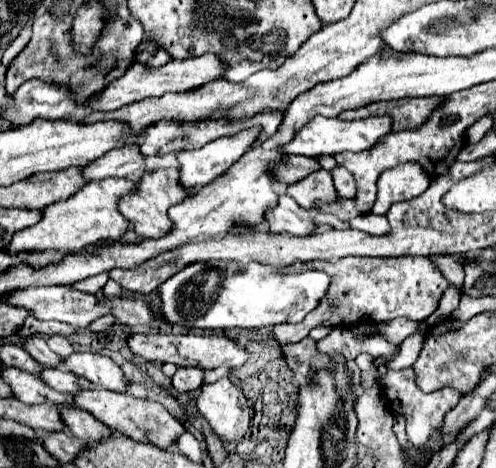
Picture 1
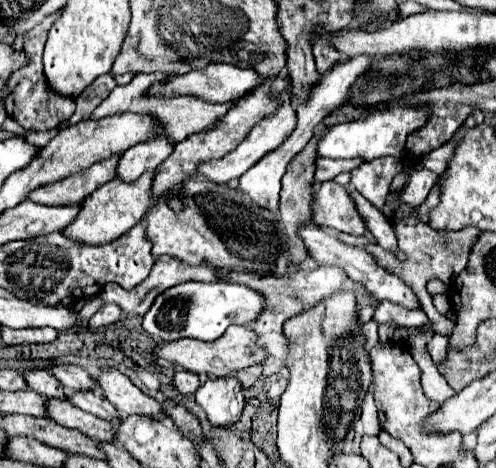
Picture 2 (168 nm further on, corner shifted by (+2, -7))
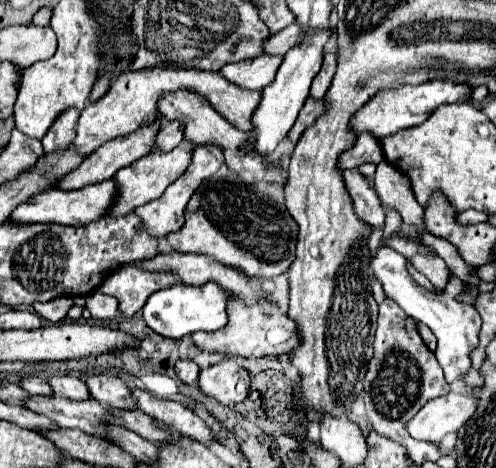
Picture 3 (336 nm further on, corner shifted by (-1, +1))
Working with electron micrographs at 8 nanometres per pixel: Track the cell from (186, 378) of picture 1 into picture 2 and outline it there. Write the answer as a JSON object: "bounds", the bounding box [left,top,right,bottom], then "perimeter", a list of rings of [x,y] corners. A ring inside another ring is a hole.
{"bounds":[174,370,200,394],"perimeter":[[[178,370],[176,376],[174,376],[174,386],[182,392],[182,394],[194,394],[200,386],[198,382],[198,376],[194,372],[188,372],[188,370]]]}

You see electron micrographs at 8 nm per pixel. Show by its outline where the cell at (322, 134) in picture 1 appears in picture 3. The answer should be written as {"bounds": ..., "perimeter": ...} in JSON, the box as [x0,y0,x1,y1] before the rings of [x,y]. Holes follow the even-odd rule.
{"bounds":[349,80,469,140],"perimeter":[[[429,80],[429,82],[419,84],[419,86],[403,86],[403,88],[395,88],[395,90],[383,90],[383,92],[377,92],[377,96],[373,100],[369,100],[351,118],[349,130],[355,136],[359,136],[361,132],[371,132],[377,140],[381,140],[383,136],[391,136],[397,130],[403,130],[409,126],[419,126],[441,104],[459,102],[459,100],[467,100],[467,98],[469,98],[469,86],[467,84],[453,84],[447,80]]]}

